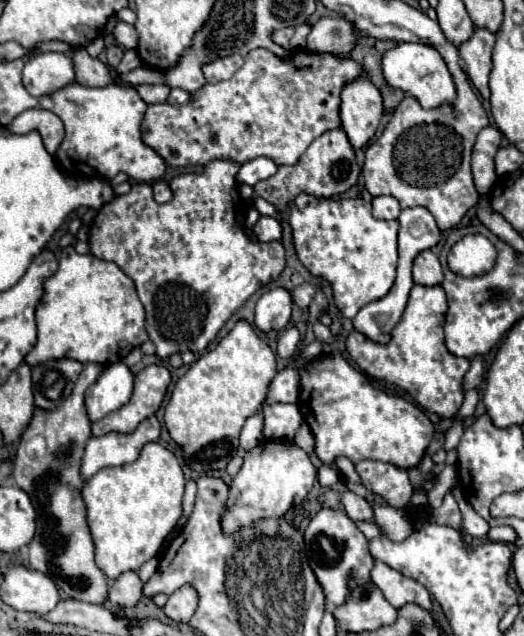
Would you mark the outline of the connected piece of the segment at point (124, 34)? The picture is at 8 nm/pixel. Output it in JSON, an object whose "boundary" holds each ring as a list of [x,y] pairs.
{"boundary":[[[119,21],[111,33],[115,37],[115,43],[123,49],[135,49],[137,47],[137,31],[133,25]]]}

